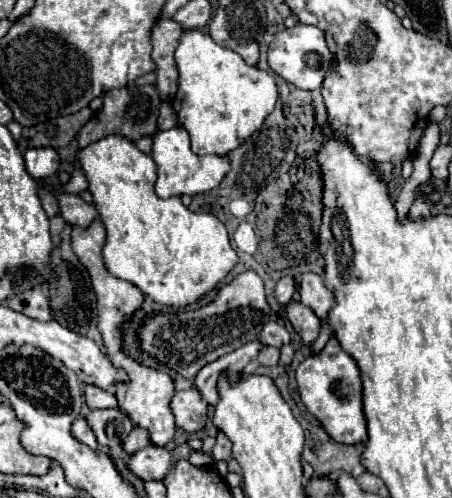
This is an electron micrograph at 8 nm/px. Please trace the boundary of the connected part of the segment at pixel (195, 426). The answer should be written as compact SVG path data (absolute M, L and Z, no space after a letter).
M195 388L175 392L171 410L175 414L177 426L189 434L203 430L207 424L207 404Z

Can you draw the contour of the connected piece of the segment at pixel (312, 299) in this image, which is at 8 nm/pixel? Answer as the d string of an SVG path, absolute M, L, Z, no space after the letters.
M311 272L303 274L299 292L301 292L301 304L311 308L321 320L327 320L327 314L335 304L335 296L325 288L323 278Z

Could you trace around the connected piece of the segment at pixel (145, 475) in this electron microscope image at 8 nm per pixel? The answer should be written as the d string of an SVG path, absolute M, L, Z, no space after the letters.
M149 444L147 448L143 448L131 456L129 468L145 482L163 480L173 468L173 456L169 450Z

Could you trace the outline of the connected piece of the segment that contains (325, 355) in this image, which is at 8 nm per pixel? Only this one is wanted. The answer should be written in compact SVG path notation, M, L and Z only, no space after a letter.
M335 336L327 342L325 350L309 356L297 368L297 388L307 410L323 424L327 434L341 444L359 444L367 440L367 424L361 404L361 376L355 360L341 350Z

